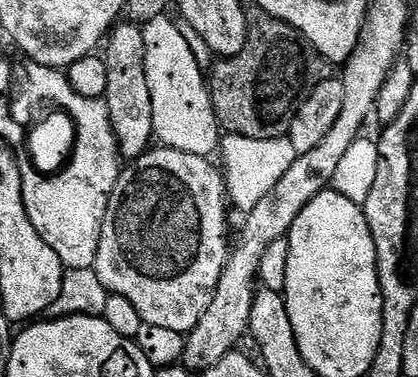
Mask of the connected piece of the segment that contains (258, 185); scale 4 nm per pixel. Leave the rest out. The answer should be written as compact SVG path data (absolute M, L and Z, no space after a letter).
M228 133L220 141L220 156L223 156L224 183L230 203L241 210L251 212L261 200L271 195L282 175L293 166L299 155L298 148L293 146L290 137L280 136L273 139L245 138Z

